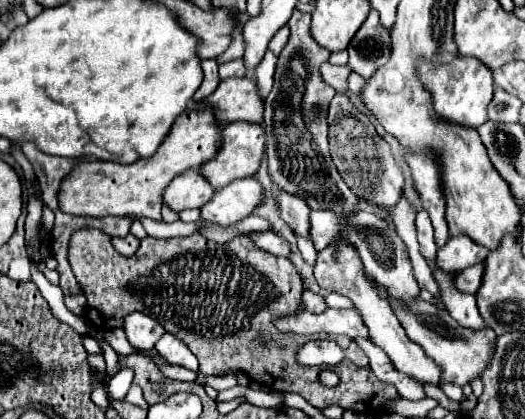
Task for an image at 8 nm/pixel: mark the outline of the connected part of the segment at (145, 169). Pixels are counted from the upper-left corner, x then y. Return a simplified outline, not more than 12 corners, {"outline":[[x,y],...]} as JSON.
{"outline":[[185,110],[147,160],[83,160],[59,210],[162,220],[159,192],[221,144],[213,112]]}

